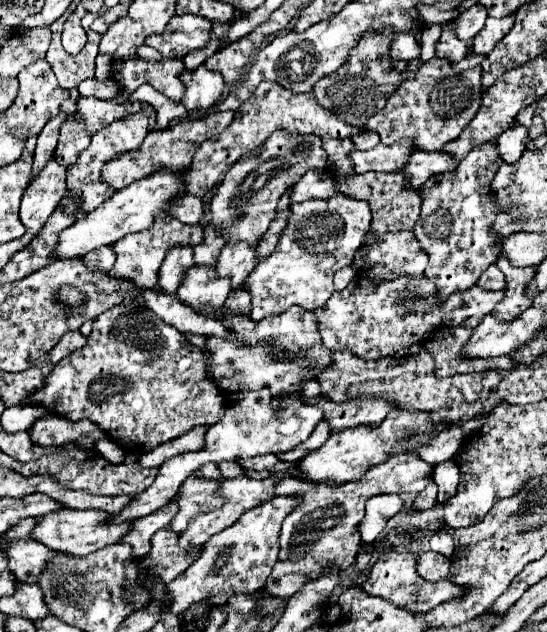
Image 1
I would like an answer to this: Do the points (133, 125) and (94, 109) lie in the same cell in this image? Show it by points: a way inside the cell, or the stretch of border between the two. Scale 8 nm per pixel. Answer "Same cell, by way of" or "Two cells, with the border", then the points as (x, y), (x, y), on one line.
Two cells, with the border (91, 135), (94, 135), (102, 130), (102, 128), (108, 126), (108, 124), (120, 118), (135, 115), (135, 113), (141, 111)

